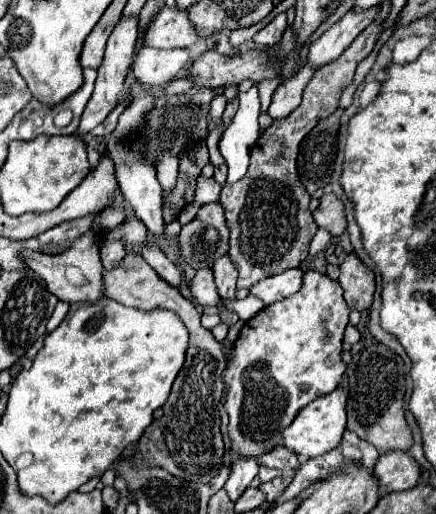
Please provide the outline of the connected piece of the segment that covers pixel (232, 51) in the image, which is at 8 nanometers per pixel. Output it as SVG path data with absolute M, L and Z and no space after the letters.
M223 33L223 35L217 39L215 51L221 53L221 55L237 55L237 53L241 53L237 47L233 47L233 45L229 43L229 33Z

